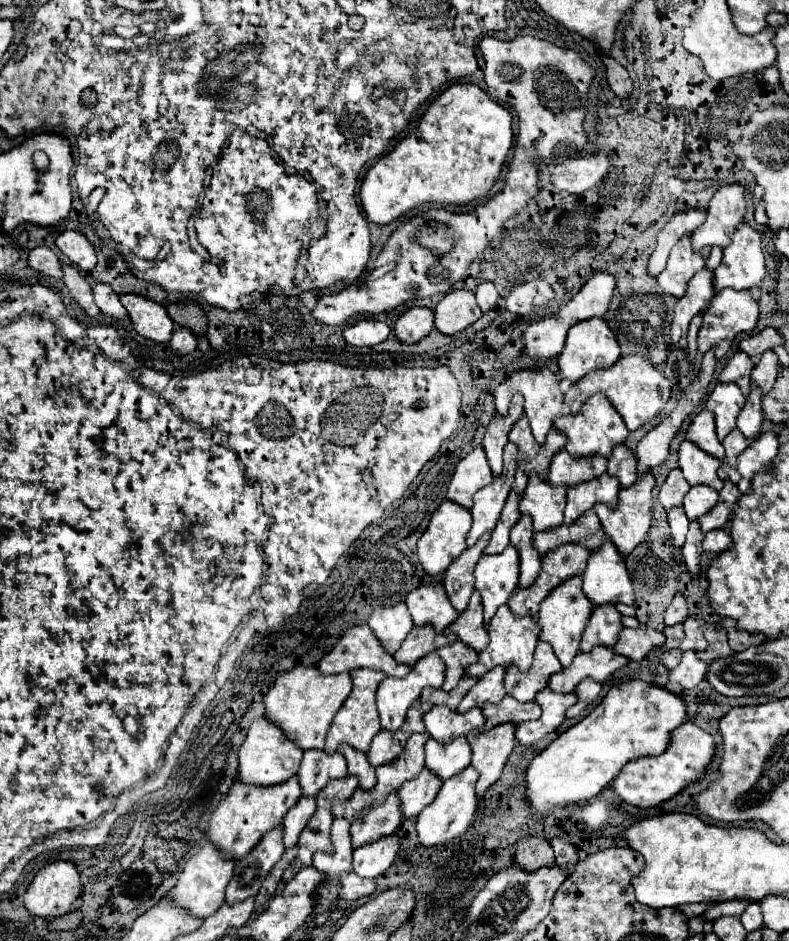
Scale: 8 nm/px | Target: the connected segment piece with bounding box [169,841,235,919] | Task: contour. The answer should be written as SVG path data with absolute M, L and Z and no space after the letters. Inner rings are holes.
M209 841L201 847L201 851L195 857L187 861L177 885L169 891L169 897L177 901L177 905L183 905L187 913L205 919L223 905L225 885L231 881L233 869L235 869L235 861L225 861L225 857L221 857L221 853L217 853L217 847L213 847Z

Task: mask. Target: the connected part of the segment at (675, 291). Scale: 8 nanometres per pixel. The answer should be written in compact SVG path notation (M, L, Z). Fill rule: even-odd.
M689 235L681 237L681 241L677 241L677 245L671 249L667 267L657 277L657 283L665 293L681 297L687 289L689 279L705 267L705 259L707 259L707 249L695 253L691 249L691 237Z

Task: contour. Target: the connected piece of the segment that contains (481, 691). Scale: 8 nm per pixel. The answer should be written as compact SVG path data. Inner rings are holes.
M497 667L491 669L489 673L485 673L473 687L471 691L461 699L457 711L465 713L471 707L483 707L487 701L491 703L499 703L505 697L505 689L503 689L503 677L505 677L505 667Z

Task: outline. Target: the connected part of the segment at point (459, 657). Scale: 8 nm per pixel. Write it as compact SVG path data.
M453 641L451 645L439 647L437 653L447 665L447 675L445 675L445 683L443 683L445 691L455 689L459 679L465 675L467 667L471 663L477 663L477 659L479 659L479 653L475 649L469 649L469 645L465 645L463 641Z

